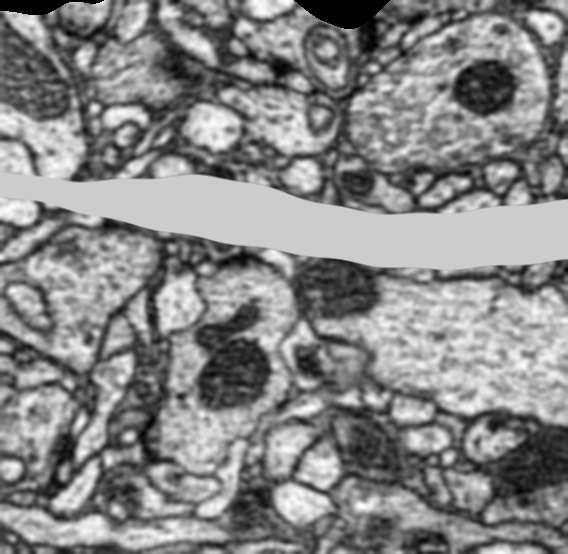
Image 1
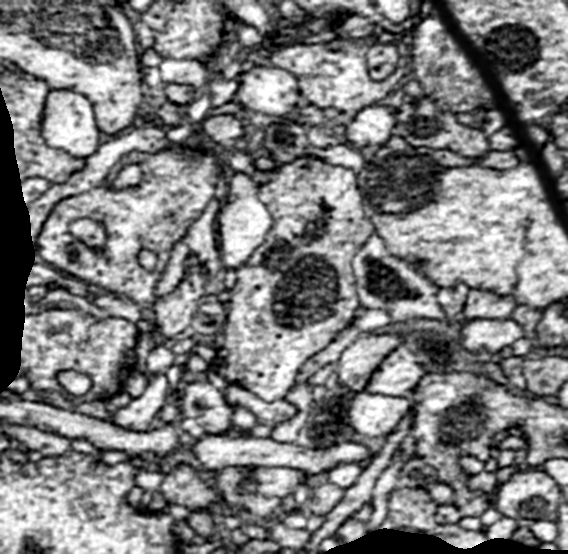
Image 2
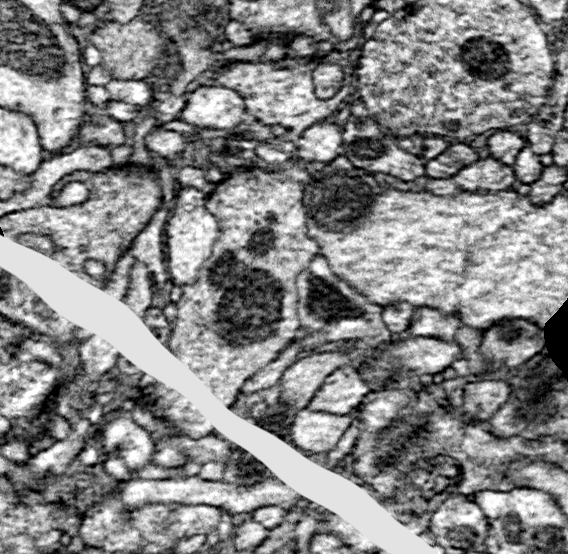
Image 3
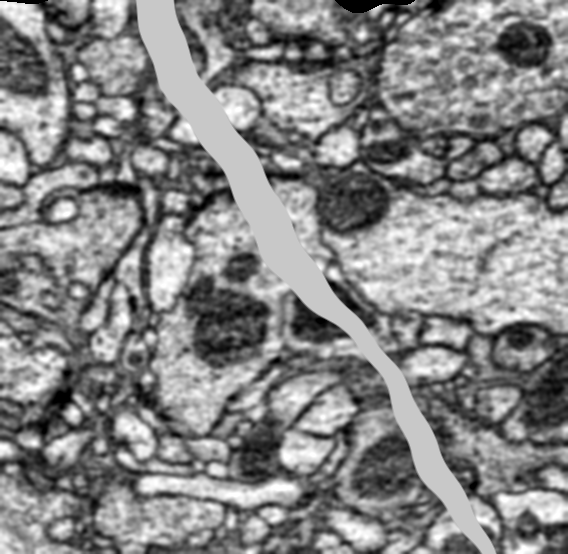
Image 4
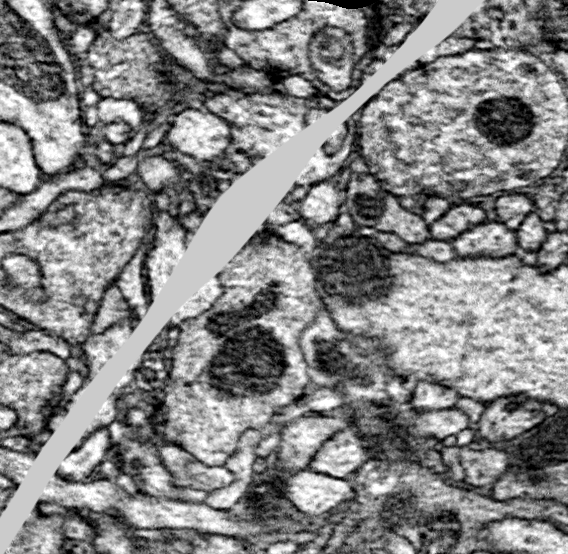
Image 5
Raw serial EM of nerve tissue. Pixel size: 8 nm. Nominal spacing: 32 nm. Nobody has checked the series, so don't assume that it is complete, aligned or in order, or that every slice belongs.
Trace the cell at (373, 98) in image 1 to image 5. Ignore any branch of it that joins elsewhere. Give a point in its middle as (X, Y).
(490, 122)

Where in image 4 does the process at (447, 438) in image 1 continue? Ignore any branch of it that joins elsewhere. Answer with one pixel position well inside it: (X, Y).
(426, 365)

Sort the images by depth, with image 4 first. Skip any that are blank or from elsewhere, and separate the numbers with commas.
4, 3, 2, 5, 1

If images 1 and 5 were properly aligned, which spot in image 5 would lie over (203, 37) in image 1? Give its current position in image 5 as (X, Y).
(195, 47)

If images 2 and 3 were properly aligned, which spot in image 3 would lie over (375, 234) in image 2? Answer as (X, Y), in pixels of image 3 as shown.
(318, 253)

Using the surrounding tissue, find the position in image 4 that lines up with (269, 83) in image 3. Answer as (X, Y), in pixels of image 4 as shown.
(287, 86)

